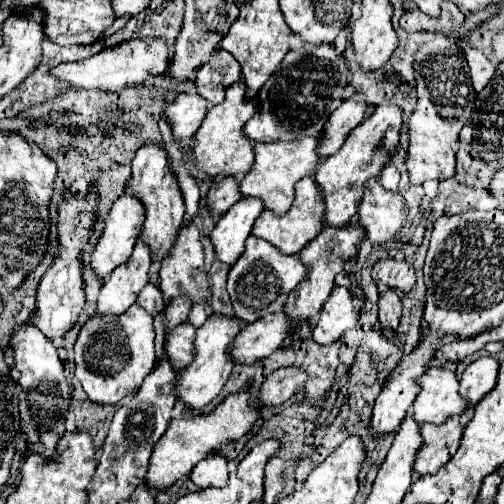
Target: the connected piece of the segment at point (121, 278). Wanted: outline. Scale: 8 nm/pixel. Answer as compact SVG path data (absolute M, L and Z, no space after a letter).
M138 240L130 260L118 266L100 288L96 314L126 312L136 302L140 290L148 284L150 264L150 248L142 240Z

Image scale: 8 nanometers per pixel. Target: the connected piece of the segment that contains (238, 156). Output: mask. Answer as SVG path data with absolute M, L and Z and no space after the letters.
M232 84L226 90L226 100L218 106L212 106L206 112L206 118L202 126L196 132L196 144L194 144L194 160L202 172L208 176L218 174L230 174L230 176L244 176L252 164L254 164L254 150L250 138L244 134L244 124L256 114L258 110L258 98L246 98L246 84Z

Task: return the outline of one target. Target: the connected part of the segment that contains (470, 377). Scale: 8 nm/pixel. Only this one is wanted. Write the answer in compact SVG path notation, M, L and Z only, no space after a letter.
M482 356L472 362L462 378L460 378L460 392L470 400L470 406L478 404L484 394L488 394L496 386L498 376L498 360L492 356Z

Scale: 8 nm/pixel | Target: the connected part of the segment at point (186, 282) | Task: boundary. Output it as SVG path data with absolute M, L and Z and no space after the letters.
M184 222L182 230L178 232L178 240L174 248L170 248L168 256L160 260L160 288L164 296L180 296L188 294L194 302L204 302L208 292L208 276L204 272L204 252L202 252L202 238L194 222Z

